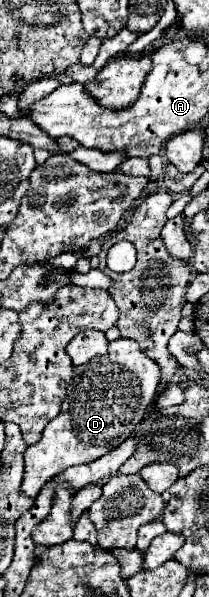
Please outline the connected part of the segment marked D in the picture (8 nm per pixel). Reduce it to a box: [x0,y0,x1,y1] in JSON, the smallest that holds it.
[20,339,160,499]

